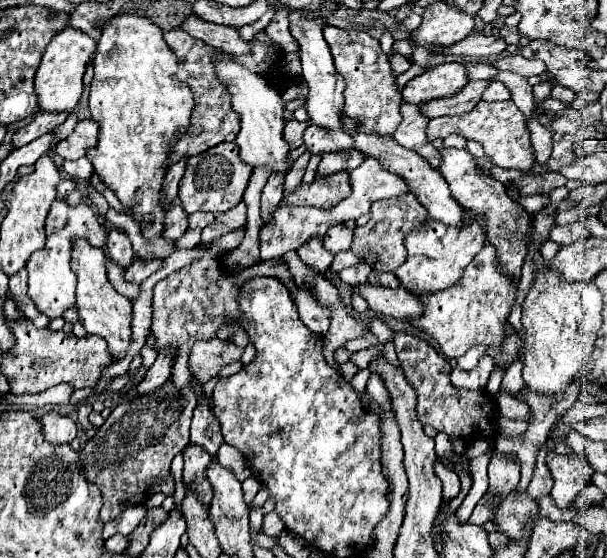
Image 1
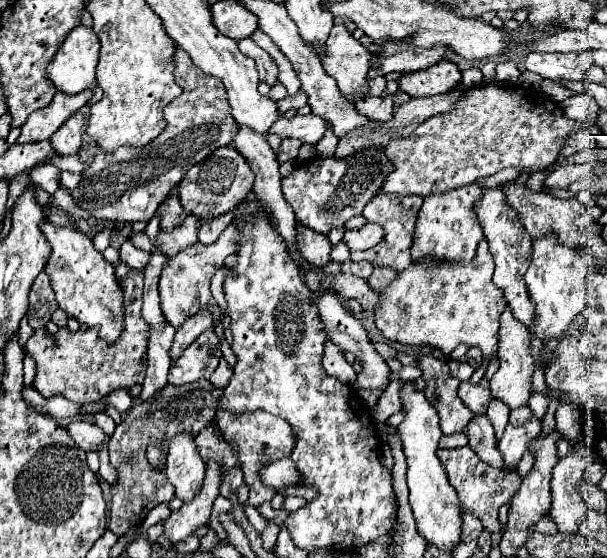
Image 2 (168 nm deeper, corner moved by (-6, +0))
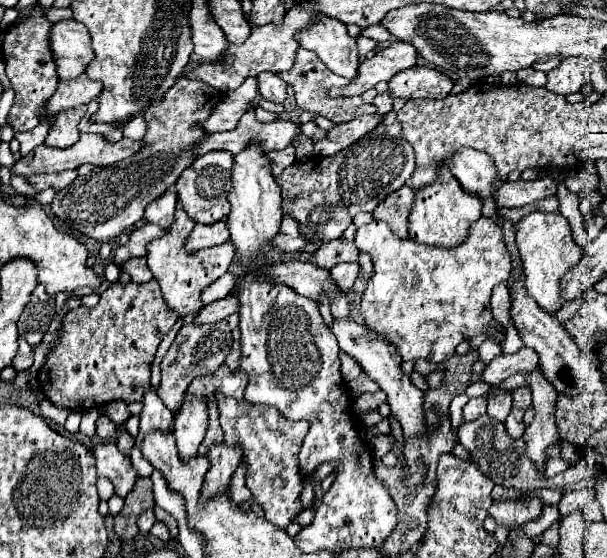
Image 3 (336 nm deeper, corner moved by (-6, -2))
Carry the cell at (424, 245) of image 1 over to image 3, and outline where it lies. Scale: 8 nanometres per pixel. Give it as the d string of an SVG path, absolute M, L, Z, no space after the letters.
M440 165L436 181L416 189L414 205L408 217L410 239L430 247L456 247L468 235L470 225L482 217L480 209L482 201L476 195L460 189L460 183L456 181L456 177L452 177L450 169L446 165Z

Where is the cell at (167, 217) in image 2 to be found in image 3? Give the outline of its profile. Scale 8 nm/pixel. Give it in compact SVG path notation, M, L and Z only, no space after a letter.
M172 185L156 201L152 201L152 205L148 205L148 209L144 213L144 221L166 229L168 225L172 225L174 209L176 209L176 189Z

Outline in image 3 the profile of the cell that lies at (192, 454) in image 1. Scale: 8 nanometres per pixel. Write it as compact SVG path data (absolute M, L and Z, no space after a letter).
M208 397L208 411L210 411L208 431L206 431L204 441L200 443L200 449L198 449L198 453L200 453L200 455L206 455L206 451L208 451L214 443L224 441L224 433L222 433L222 429L220 429L220 421L218 421L218 407L216 407L216 399L214 399L214 397Z

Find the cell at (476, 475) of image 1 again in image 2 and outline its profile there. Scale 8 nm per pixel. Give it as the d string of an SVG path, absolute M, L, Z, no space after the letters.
M492 399L490 401L490 407L486 411L486 417L490 419L492 427L494 427L494 435L496 435L496 443L500 441L502 433L504 433L504 427L508 425L508 413L510 409L506 405L502 405L498 399Z

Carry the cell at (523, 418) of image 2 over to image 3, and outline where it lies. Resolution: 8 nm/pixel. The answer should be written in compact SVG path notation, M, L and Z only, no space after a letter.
M528 387L514 389L512 397L514 397L514 407L520 407L520 409L528 409L530 403L532 403L532 393L530 393Z

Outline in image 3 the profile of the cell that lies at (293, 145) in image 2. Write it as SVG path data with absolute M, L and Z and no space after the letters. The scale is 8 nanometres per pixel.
M288 145L288 149L280 149L280 151L272 151L272 153L266 153L268 159L276 165L274 167L274 177L280 177L280 173L292 165L296 161L296 155L294 155L294 147Z

